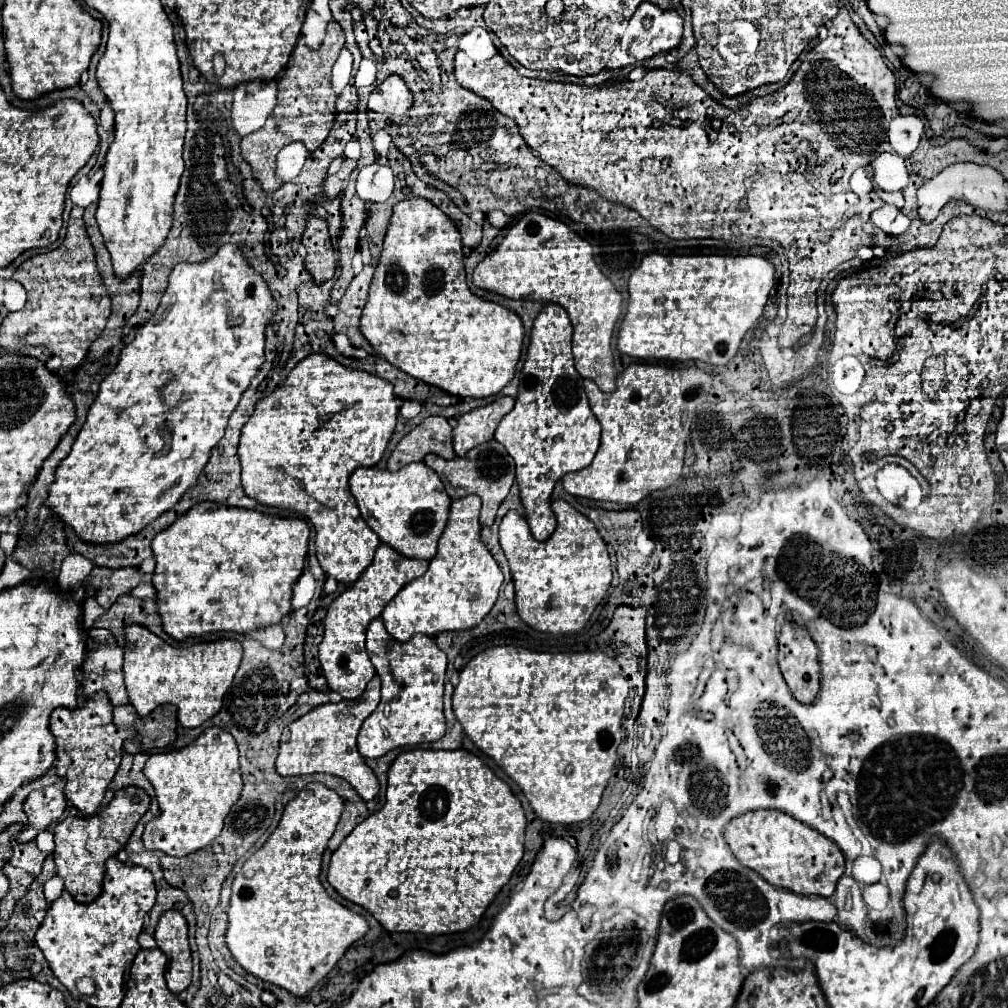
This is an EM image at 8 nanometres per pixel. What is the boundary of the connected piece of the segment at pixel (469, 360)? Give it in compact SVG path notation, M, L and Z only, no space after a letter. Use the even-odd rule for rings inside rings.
M413 197L413 199L407 199L407 201L401 201L393 207L393 215L391 215L391 221L389 221L389 227L387 227L387 233L385 233L385 243L383 243L383 251L381 251L381 257L379 257L379 263L377 263L377 269L375 269L375 275L373 275L373 281L371 281L371 289L369 289L369 297L367 297L367 305L363 309L363 315L361 315L361 335L371 343L371 347L385 359L389 361L393 367L405 371L407 375L415 377L415 379L421 379L425 381L427 385L433 385L433 387L439 387L441 391L449 393L449 395L457 395L457 397L473 397L473 399L483 399L483 397L491 397L491 395L497 395L515 375L515 369L517 369L517 361L521 357L521 345L523 345L523 323L521 319L507 311L505 307L497 305L497 303L491 303L491 301L483 301L479 299L477 295L473 295L467 287L467 281L465 281L465 269L463 269L463 251L461 251L461 235L459 231L453 227L451 219L441 211L437 209L433 203L429 203L427 199L421 199L421 197Z

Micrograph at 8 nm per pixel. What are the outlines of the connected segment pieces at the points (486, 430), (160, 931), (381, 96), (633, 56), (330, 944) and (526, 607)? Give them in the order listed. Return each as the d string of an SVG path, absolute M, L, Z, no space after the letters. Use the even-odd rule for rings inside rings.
M499 397L497 401L491 405L473 409L457 419L457 423L453 427L453 451L455 451L455 455L463 457L473 447L493 439L493 433L495 433L499 421L515 405L513 397ZM497 401L503 401L503 405L499 405Z
M165 911L155 927L155 941L169 959L167 987L177 995L191 985L191 949L185 917L179 911Z
M389 75L369 95L369 109L375 113L405 115L413 105L413 95L399 75Z
M641 3L637 7L637 11L633 13L633 17L629 19L629 25L627 25L621 41L617 43L615 51L611 53L611 57L607 61L607 69L623 69L623 67L639 63L643 59L651 59L659 53L667 53L681 43L681 35L683 35L683 19L679 17L677 11L673 11L673 9L661 11L653 3Z
M307 783L295 799L285 805L283 817L271 837L261 849L257 849L241 867L233 879L231 905L229 905L229 925L225 931L227 947L233 959L251 975L269 981L281 989L287 989L295 997L307 995L343 957L343 953L361 939L369 925L355 911L333 901L321 881L321 857L327 849L335 825L343 811L343 799L323 783Z
M563 499L553 501L552 510L557 525L555 533L547 541L539 543L537 539L533 539L527 521L517 511L509 511L499 525L499 543L501 543L501 549L511 567L519 617L537 631L565 635L565 633L577 633L587 625L591 613L595 611L595 607L601 603L601 599L605 597L605 593L609 589L613 571L611 571L611 559L607 553L607 545L601 539L595 525Z

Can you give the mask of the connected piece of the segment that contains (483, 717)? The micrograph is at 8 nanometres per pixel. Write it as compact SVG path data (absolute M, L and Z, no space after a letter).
M503 645L503 647L491 647L473 657L465 669L461 671L461 681L455 687L453 693L453 711L457 721L463 725L465 735L487 755L491 757L525 793L529 799L533 811L537 813L539 819L549 821L549 823L561 823L561 825L571 825L571 823L581 823L587 821L599 807L603 789L607 787L607 781L611 777L611 771L617 761L617 747L623 741L621 733L621 719L623 719L623 705L627 699L627 679L621 675L619 663L609 657L607 653L601 651L585 651L585 653L535 653L523 647L513 647L513 645Z

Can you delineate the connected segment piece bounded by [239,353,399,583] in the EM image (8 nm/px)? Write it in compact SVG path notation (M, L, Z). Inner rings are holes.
M315 353L297 363L271 395L259 399L255 413L247 421L239 441L241 481L249 497L263 505L289 509L305 515L315 527L315 549L321 569L339 583L355 583L359 575L371 565L379 537L363 521L355 497L349 491L349 475L357 467L373 467L397 425L397 401L393 385L385 379L339 365L335 359Z

